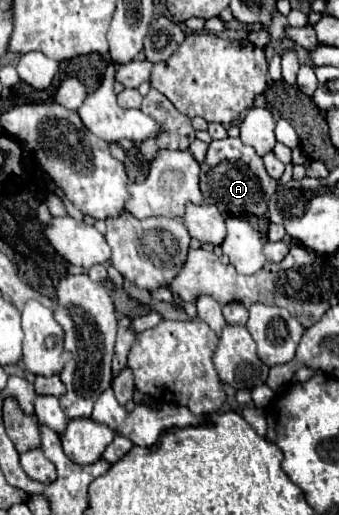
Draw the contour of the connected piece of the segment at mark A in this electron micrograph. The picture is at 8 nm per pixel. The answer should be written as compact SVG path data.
M237 137L213 141L207 151L207 159L201 165L201 193L205 203L215 205L223 215L257 215L267 213L267 201L277 191L277 181L265 171L263 159L253 147L241 143Z

